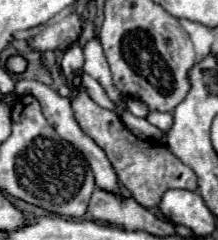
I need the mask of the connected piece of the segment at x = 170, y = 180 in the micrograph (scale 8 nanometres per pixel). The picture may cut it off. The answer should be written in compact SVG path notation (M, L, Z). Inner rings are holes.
M80 91L80 95L72 101L72 109L74 109L74 117L78 121L78 125L82 127L82 131L94 141L98 143L108 159L112 161L120 183L132 193L132 197L142 205L142 207L156 207L162 193L168 189L194 189L198 187L196 183L196 175L194 171L184 165L180 159L176 159L166 145L162 143L148 143L142 139L136 139L120 121L120 117L114 111L108 111L100 105L96 105L90 95L86 91Z

